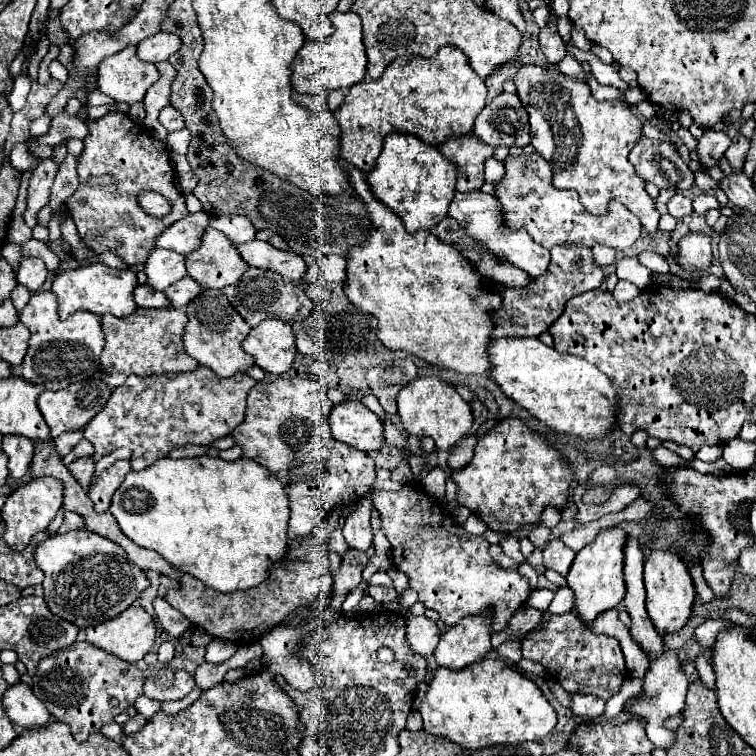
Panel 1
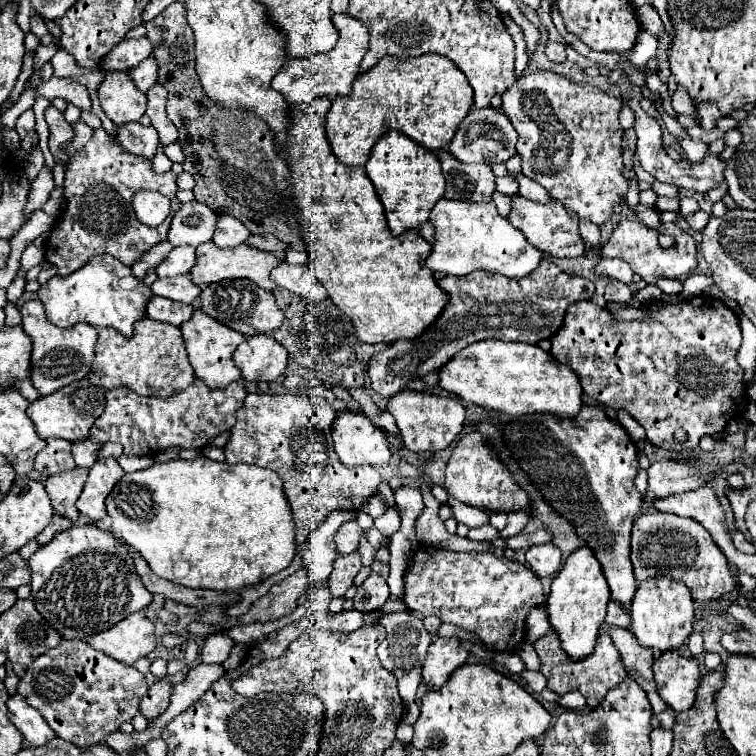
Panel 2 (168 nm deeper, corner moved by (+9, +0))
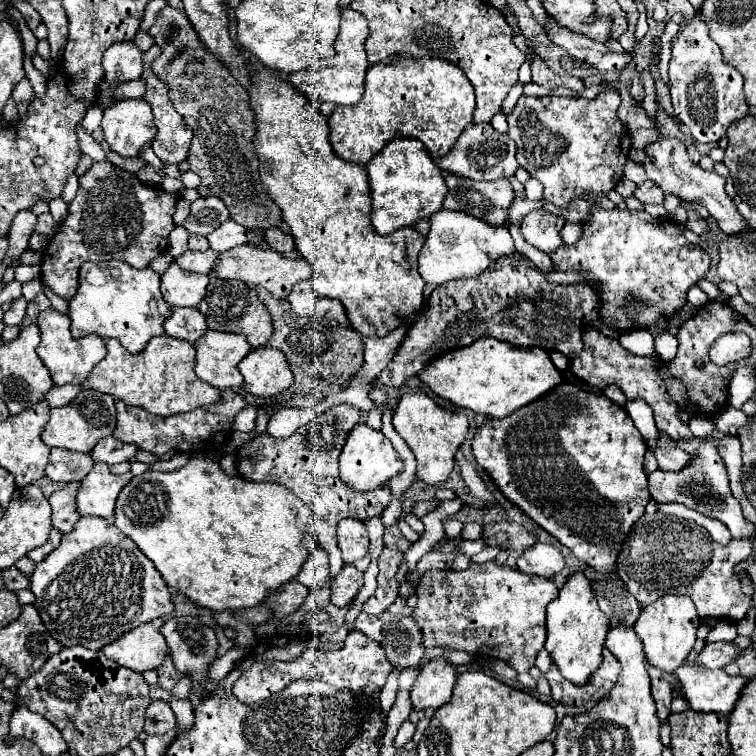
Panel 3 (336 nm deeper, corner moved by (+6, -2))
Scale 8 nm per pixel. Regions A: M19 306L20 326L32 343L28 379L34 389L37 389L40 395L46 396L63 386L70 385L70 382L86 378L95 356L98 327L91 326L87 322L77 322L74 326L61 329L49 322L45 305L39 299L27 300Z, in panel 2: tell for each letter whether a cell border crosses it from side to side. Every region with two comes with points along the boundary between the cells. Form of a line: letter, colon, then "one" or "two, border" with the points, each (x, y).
A: one

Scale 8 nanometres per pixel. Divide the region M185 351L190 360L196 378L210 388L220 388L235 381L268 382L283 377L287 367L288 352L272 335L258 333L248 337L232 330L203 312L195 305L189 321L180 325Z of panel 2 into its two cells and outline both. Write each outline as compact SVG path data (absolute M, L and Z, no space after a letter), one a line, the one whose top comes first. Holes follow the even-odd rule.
M195 305L192 317L189 318L189 321L184 322L184 325L180 325L180 329L185 351L196 378L201 379L210 388L220 388L235 381L242 381L241 370L233 361L233 356L237 346L245 342L248 336L208 316L199 305Z
M258 333L247 337L245 342L242 342L237 349L235 349L233 361L241 370L242 379L248 382L268 382L275 381L278 376L283 377L285 368L287 367L288 352L281 343L277 343L275 337L272 335Z

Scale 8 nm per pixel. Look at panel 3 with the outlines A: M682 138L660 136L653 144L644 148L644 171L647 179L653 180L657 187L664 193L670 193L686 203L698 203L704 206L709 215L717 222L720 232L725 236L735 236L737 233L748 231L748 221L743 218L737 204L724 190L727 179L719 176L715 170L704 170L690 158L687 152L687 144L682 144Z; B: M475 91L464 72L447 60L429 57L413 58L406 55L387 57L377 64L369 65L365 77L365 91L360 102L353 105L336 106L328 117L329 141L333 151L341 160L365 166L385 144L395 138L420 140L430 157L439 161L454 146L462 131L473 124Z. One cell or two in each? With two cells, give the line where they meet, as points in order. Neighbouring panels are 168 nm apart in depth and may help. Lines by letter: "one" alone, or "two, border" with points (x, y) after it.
A: one
B: one

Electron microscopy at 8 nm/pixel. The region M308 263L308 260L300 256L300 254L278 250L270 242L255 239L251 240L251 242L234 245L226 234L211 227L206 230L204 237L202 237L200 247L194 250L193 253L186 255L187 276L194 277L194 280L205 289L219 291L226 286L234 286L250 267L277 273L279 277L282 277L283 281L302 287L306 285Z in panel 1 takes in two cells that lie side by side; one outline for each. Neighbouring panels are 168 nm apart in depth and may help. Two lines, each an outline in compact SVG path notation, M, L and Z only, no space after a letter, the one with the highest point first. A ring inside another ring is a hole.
M211 227L206 230L204 237L202 237L200 247L193 253L186 255L187 276L194 277L194 280L205 289L221 291L226 286L234 286L250 267L251 264L245 262L244 257L238 253L236 245L231 242L230 238Z
M257 239L236 245L236 249L251 267L277 273L283 281L291 282L293 285L306 285L306 268L309 262L300 254L278 250L270 242Z

